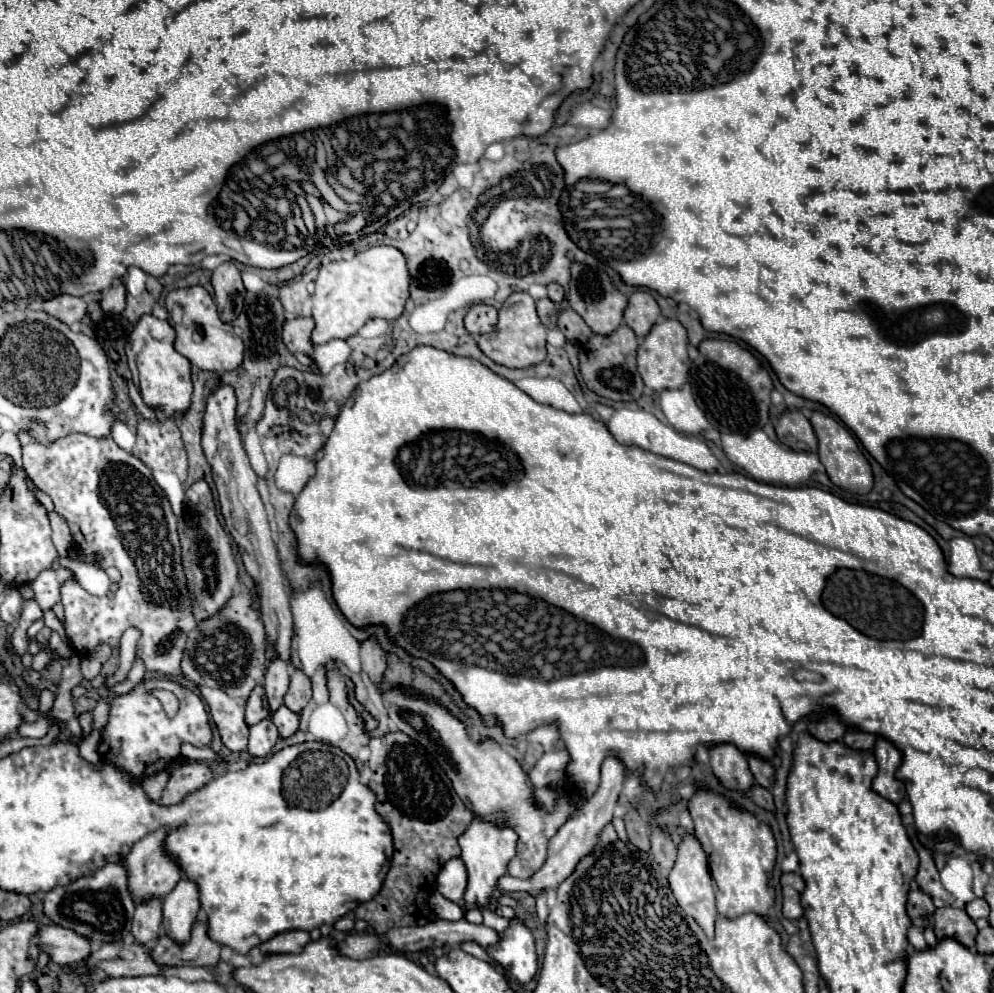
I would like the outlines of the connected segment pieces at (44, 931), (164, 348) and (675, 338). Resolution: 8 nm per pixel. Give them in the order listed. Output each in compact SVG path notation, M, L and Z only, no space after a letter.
M49 924L39 926L37 944L41 952L47 952L53 962L57 964L77 964L85 960L91 952L91 944L85 936L75 934L73 930Z
M151 314L141 316L129 336L129 344L135 352L135 362L139 370L139 392L142 399L147 406L163 408L171 416L183 414L189 408L193 392L191 364L183 354L179 354L173 348L173 342L175 342L175 332L169 326L169 322L159 320Z
M661 318L651 332L641 340L639 352L637 352L637 366L639 366L639 374L645 382L647 388L651 388L653 392L663 392L663 390L679 390L685 380L687 380L687 372L689 372L689 356L687 356L687 332L681 326L679 320L667 320Z

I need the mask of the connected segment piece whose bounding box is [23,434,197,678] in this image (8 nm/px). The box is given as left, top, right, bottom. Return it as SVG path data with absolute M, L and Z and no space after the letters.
M69 434L51 444L27 440L23 444L23 468L35 486L53 500L55 512L61 514L69 524L75 540L73 554L97 558L97 566L101 570L115 566L121 572L121 582L113 596L93 596L83 590L75 578L61 586L61 604L65 608L63 626L69 646L83 656L91 654L99 644L119 648L121 634L127 628L137 628L141 638L137 640L135 656L143 660L147 672L171 678L181 676L181 654L185 650L187 634L193 630L193 626L197 626L197 620L193 618L193 604L187 594L177 520L171 512L165 492L153 480L151 470L139 458L119 448L111 438L93 438L87 434Z

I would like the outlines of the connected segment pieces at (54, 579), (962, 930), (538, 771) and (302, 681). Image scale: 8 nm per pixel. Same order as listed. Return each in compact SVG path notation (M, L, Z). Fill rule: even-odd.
M57 568L57 570L43 570L33 582L31 582L31 590L35 594L37 604L41 606L41 610L49 610L53 608L53 602L59 600L59 584L65 582L69 578L69 570L67 568Z
M951 906L937 908L933 920L935 920L933 932L939 940L941 938L953 938L953 940L961 942L963 946L967 946L969 950L975 948L977 926L973 924L973 920L967 916L965 910L951 908Z
M565 748L559 752L543 754L541 760L535 764L535 768L529 772L529 782L533 788L543 786L557 786L565 780L565 766L567 766L569 754Z
M293 670L291 672L291 684L289 684L289 690L287 690L287 696L285 696L285 706L289 710L293 710L295 714L299 714L309 700L311 700L309 678L301 670Z

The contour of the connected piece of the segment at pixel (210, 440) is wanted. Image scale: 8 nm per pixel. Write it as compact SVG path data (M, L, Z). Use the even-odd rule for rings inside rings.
M221 386L213 394L209 394L205 414L203 414L201 446L211 466L215 486L217 486L225 530L233 538L241 554L245 572L251 576L255 584L255 594L259 598L259 614L265 626L267 644L275 650L277 658L289 662L291 640L293 640L293 618L291 618L291 608L289 608L289 594L285 590L285 576L279 568L279 558L277 558L277 550L271 538L267 512L265 512L263 500L257 490L257 474L251 468L249 456L241 442L241 434L239 434L237 420L235 420L235 410L237 410L237 398L231 386Z

